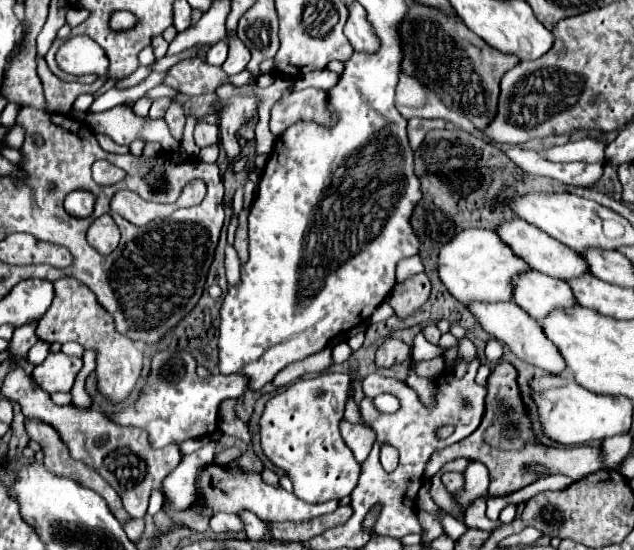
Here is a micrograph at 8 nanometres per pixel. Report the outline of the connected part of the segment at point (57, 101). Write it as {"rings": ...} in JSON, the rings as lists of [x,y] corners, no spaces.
{"rings":[[[37,58],[37,74],[45,88],[45,100],[47,100],[47,112],[59,112],[69,114],[73,102],[81,94],[93,94],[101,88],[99,82],[93,84],[81,84],[81,82],[63,82],[59,80],[49,68],[43,58]]]}

